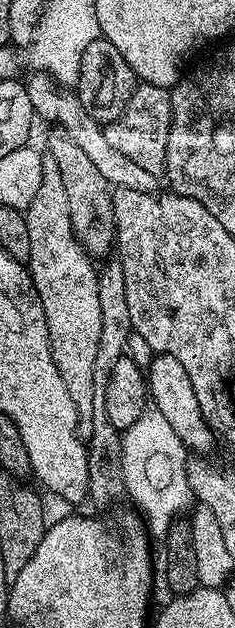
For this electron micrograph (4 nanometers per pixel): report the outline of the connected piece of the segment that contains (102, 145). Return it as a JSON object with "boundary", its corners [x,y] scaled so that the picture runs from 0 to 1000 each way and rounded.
{"boundary":[[[140,115],[123,127],[106,127],[106,139],[136,162],[149,182],[166,188],[238,193],[272,205],[277,220],[298,223],[366,242],[370,252],[421,269],[451,290],[477,298],[655,307],[668,303],[677,283],[668,277],[591,266],[574,255],[523,247],[494,236],[464,232],[447,204],[421,193],[396,189],[340,161],[315,142],[272,140],[247,129],[221,127],[196,116]]]}

